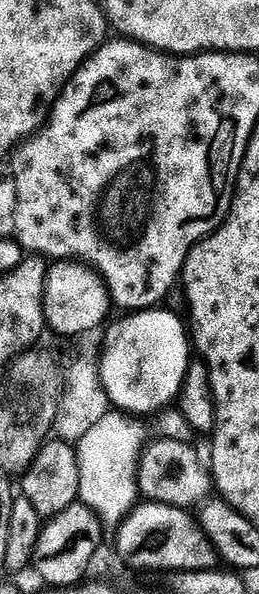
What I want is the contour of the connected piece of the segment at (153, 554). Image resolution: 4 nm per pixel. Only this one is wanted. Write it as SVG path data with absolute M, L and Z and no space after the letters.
M137 502L117 531L120 532L116 535L116 551L121 561L140 571L211 571L217 566L218 556L212 542L201 529L197 516L183 507Z

